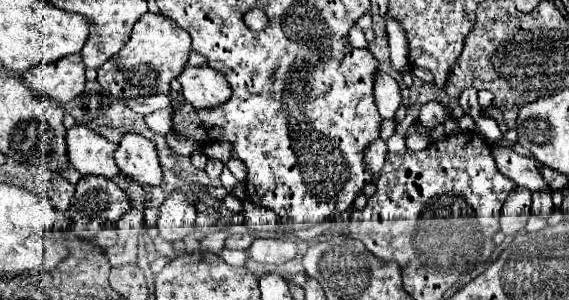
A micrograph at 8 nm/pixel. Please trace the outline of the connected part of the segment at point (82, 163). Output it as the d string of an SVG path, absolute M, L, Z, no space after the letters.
M70 127L66 131L66 147L70 165L82 175L112 179L118 173L118 165L114 161L114 151L118 145L106 141L88 127Z

